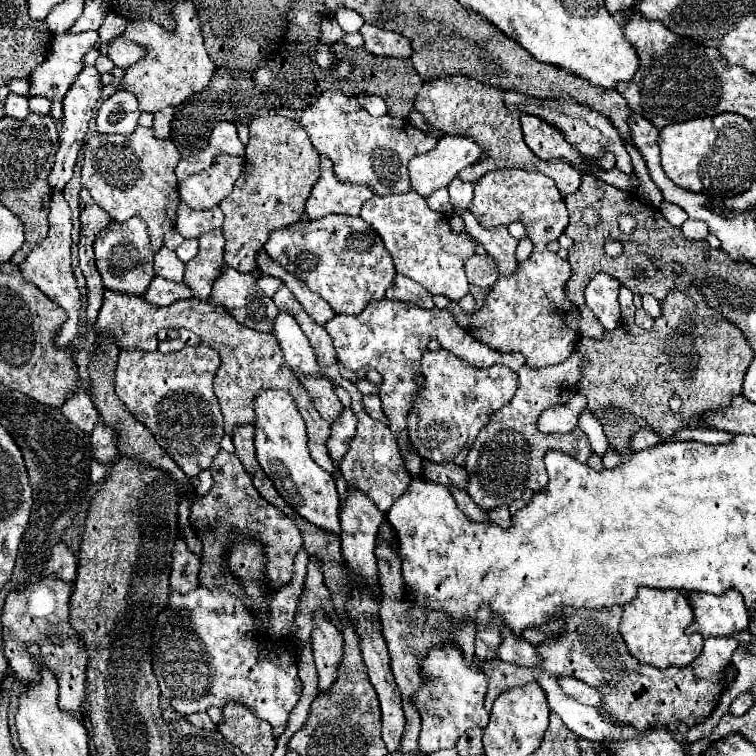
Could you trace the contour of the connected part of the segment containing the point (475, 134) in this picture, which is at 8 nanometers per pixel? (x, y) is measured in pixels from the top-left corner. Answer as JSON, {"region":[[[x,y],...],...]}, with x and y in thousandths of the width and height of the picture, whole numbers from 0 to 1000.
{"region":[[[599,98],[578,106],[565,106],[549,130],[549,146],[562,156],[562,164],[597,180],[618,180],[626,183],[639,198],[631,217],[615,222],[607,235],[612,241],[631,241],[639,230],[663,225],[663,222],[702,222],[734,238],[739,254],[745,259],[766,251],[769,228],[763,228],[750,212],[716,212],[710,209],[692,185],[692,175],[687,167],[689,148],[684,143],[668,140],[668,119],[657,114],[636,111],[615,98]]]}

